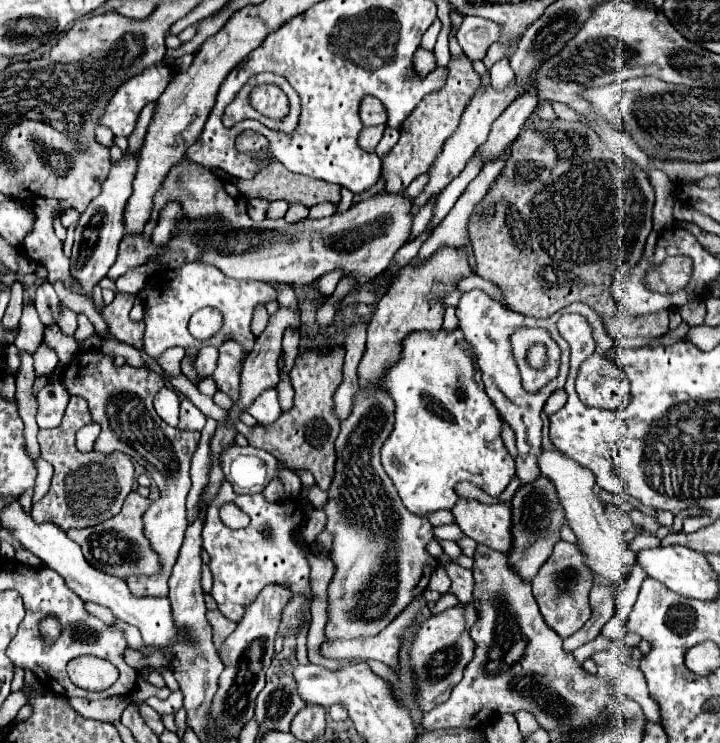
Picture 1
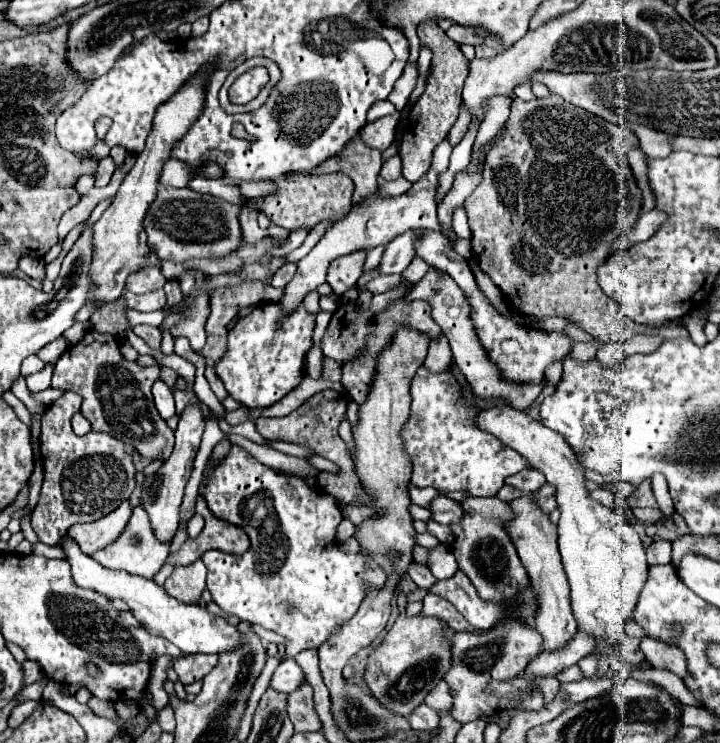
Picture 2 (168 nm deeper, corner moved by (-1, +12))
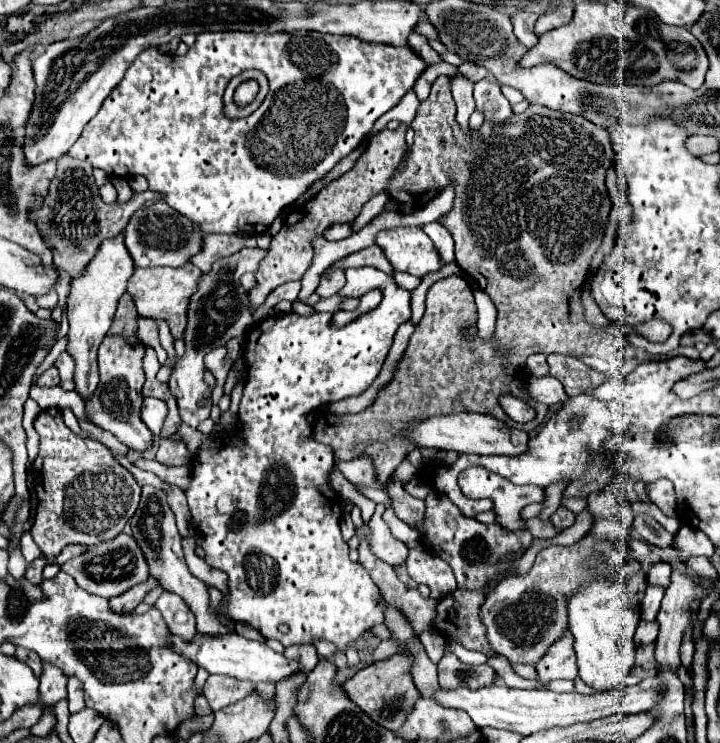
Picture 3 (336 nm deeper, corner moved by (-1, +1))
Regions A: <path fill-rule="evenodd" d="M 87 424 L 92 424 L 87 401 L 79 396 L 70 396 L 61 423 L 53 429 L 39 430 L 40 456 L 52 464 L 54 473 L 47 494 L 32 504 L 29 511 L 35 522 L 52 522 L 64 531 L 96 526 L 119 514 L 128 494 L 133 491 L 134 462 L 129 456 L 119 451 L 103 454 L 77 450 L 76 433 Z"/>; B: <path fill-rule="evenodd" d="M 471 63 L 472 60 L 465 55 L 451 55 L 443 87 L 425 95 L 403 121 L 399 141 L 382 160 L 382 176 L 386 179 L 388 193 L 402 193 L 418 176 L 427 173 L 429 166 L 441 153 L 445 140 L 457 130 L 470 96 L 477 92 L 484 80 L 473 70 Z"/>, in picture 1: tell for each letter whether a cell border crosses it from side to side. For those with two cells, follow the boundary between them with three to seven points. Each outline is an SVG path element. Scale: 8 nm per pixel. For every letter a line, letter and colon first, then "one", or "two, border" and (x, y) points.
A: one
B: one

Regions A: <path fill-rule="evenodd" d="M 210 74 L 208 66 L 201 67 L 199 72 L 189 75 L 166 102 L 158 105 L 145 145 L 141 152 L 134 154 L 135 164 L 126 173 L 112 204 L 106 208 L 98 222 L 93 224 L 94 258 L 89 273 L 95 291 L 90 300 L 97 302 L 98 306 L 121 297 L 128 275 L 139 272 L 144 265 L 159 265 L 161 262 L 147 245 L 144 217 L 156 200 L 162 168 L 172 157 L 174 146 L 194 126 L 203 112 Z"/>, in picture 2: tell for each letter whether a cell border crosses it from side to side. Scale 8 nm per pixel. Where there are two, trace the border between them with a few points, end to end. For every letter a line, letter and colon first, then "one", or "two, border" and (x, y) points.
A: one

